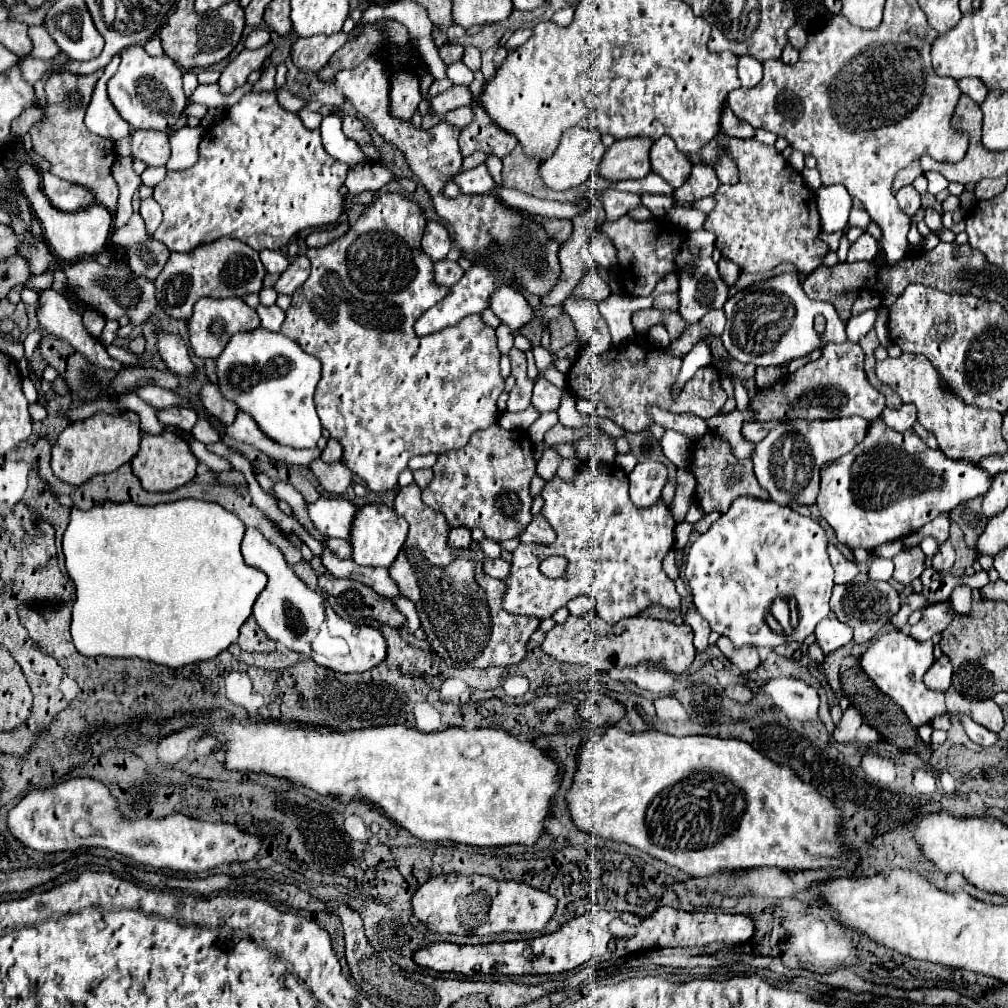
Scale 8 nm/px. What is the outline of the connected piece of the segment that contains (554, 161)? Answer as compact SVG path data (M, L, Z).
M587 127L587 129L567 129L555 149L555 153L551 157L547 157L541 165L539 165L539 177L541 181L555 191L565 191L571 187L581 185L583 181L589 179L589 175L597 169L601 157L605 153L605 147L601 143L601 133L595 127Z

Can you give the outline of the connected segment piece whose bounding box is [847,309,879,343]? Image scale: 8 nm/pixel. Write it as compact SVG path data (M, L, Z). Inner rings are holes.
M871 309L871 311L865 311L863 315L851 317L851 319L849 319L849 325L847 325L849 341L851 341L851 343L859 343L861 337L873 329L877 315L879 315L879 309Z

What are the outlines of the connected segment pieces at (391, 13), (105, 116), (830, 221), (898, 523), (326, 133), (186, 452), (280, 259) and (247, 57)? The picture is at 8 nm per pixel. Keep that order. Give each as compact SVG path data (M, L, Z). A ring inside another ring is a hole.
M401 1L401 3L393 3L393 5L370 5L363 14L363 19L357 23L357 27L353 29L353 35L359 33L359 29L365 23L373 23L383 19L395 19L399 23L403 23L409 29L409 35L415 43L415 47L419 49L429 73L435 79L443 79L447 73L447 65L443 63L443 59L439 59L439 51L433 45L433 23L427 17L425 7L421 7L415 1Z
M115 55L111 59L111 63L105 67L101 79L97 81L93 99L91 99L91 103L87 107L87 115L85 115L85 125L89 131L93 131L101 137L109 137L115 143L131 133L129 123L119 115L119 111L115 109L115 105L109 101L109 95L107 95L107 81L115 75L117 65L119 65L119 55Z
M829 185L817 191L817 211L823 231L843 231L849 219L853 197L843 185Z
M875 419L869 423L869 431L859 445L855 445L847 455L841 455L839 459L823 465L817 507L833 527L839 543L847 545L849 549L863 547L873 551L883 543L909 537L937 515L955 509L959 503L983 497L989 491L993 479L995 475L979 465L973 465L971 461L949 459L941 449L927 447L913 429L899 433L887 427L883 419Z
M329 115L323 119L321 137L323 137L323 145L329 151L329 155L339 159L341 163L347 163L349 167L363 163L367 159L361 145L349 137L345 137L345 133L341 131L341 117L339 115Z
M163 431L159 435L149 435L149 433L141 433L141 447L139 453L131 459L131 467L133 473L139 477L141 485L145 487L145 491L173 491L185 483L189 483L195 477L195 469L197 469L197 457L191 453L191 447L175 433Z
M271 249L261 251L261 261L265 263L267 273L281 273L289 265L289 259L281 251L271 251Z
M265 45L261 49L255 49L255 51L249 51L249 49L243 49L221 73L219 77L219 91L223 95L229 95L233 93L237 87L241 87L245 81L247 81L247 75L255 69L261 69L263 61L271 55L273 51L273 45Z

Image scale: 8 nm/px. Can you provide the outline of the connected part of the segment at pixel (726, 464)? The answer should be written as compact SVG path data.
M707 433L705 437L701 437L695 443L695 451L691 457L691 471L697 479L695 495L697 495L697 501L705 513L711 513L711 511L725 513L729 509L729 505L741 495L751 495L757 499L769 499L767 491L761 489L761 485L757 483L757 479L753 475L751 459L735 457L731 453L729 443L717 435L713 435L713 433Z

